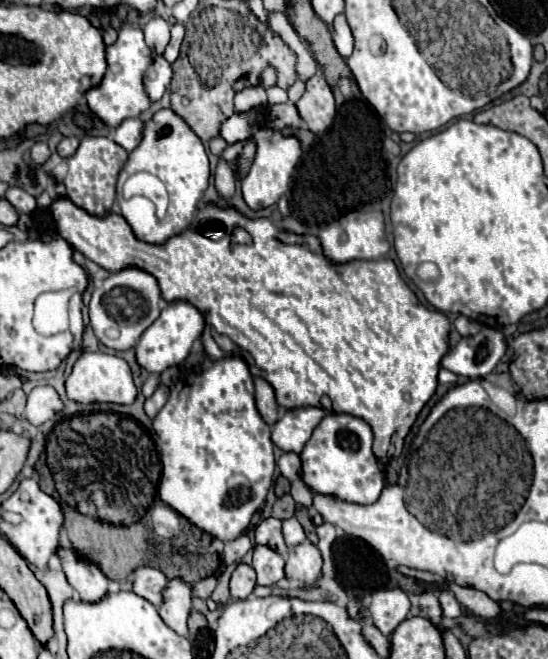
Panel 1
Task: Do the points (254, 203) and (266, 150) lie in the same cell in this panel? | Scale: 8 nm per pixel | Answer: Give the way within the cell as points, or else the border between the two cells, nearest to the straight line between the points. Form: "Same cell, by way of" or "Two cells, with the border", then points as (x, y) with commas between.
Same cell, by way of (263, 193)

